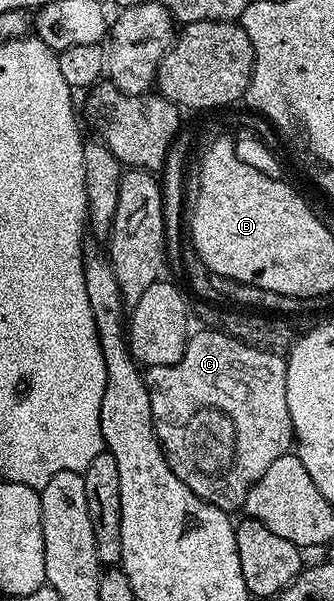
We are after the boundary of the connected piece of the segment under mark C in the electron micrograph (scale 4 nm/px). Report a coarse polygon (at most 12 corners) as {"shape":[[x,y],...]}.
{"shape":[[201,328],[144,371],[167,464],[226,512],[294,449],[282,355]]}

